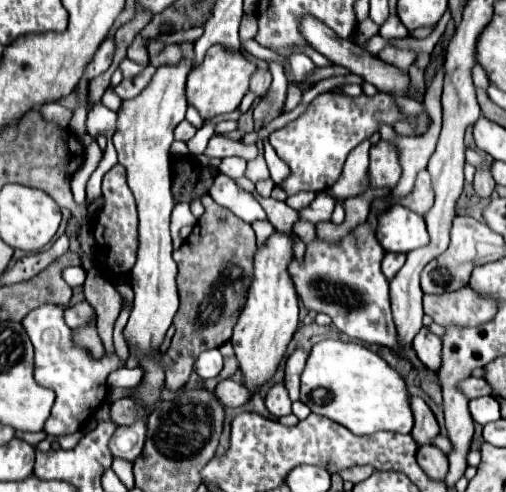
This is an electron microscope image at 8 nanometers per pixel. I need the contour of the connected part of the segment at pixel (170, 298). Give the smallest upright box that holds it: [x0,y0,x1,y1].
[109,41,193,461]

